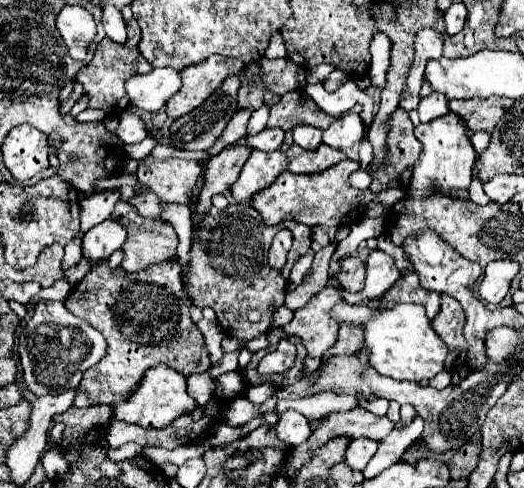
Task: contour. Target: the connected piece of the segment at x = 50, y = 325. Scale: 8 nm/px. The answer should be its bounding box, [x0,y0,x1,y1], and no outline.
[16,301,106,395]

